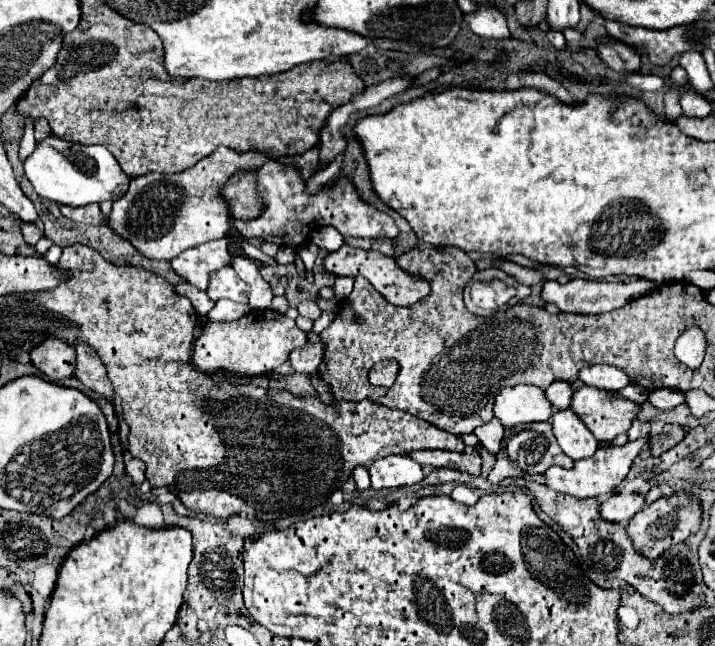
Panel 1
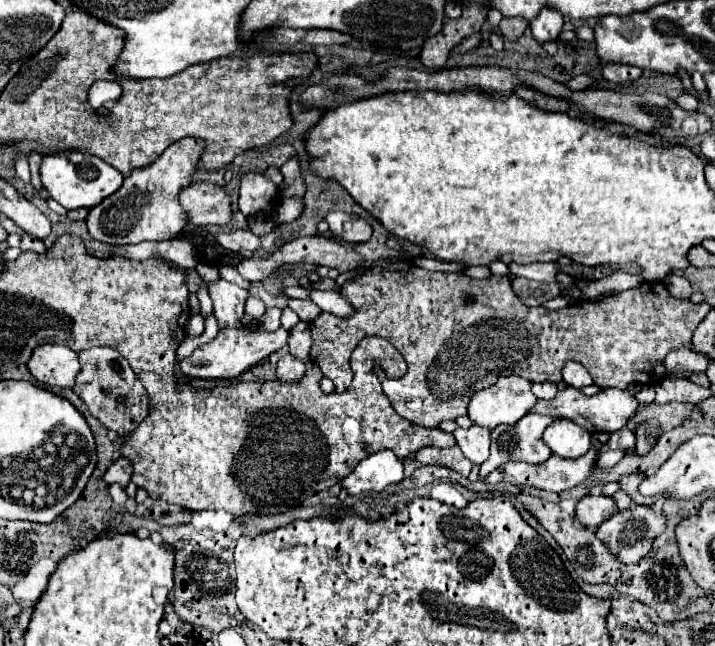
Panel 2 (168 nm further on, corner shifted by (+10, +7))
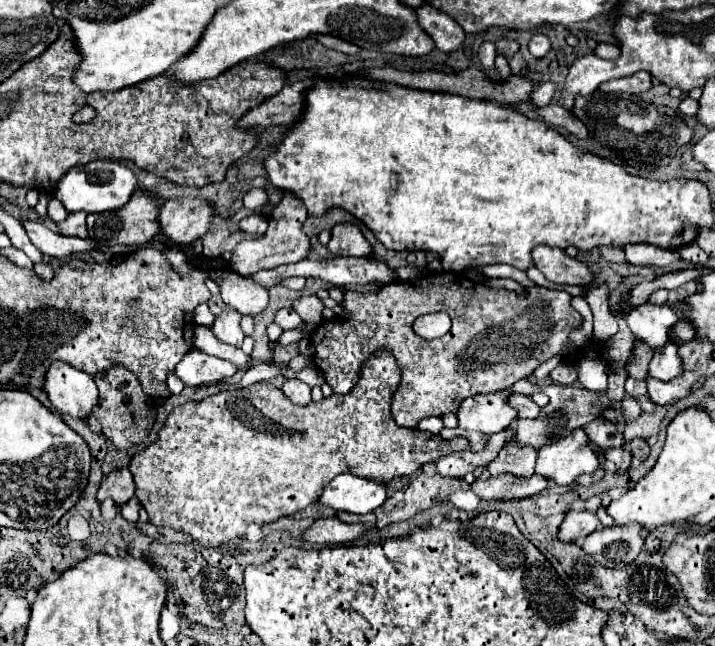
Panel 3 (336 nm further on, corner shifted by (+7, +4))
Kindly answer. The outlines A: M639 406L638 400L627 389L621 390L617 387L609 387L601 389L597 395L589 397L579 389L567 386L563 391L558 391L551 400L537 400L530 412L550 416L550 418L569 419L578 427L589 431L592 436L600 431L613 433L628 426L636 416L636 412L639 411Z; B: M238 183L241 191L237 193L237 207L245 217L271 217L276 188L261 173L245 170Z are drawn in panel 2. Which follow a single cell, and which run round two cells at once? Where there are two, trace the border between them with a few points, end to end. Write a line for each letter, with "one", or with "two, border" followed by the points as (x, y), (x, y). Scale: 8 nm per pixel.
A: one
B: one

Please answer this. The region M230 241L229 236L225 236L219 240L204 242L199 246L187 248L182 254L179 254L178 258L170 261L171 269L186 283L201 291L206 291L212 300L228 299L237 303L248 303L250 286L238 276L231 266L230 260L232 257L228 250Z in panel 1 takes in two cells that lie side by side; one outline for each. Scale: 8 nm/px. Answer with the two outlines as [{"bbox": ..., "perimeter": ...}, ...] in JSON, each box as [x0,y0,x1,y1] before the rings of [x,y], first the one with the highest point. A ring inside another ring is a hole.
[{"bbox":[170,236,230,291],"perimeter":[[[229,236],[187,248],[178,258],[170,261],[171,269],[201,291],[207,291],[211,273],[230,264]]]},{"bbox":[206,263,250,303],"perimeter":[[[230,263],[211,273],[206,292],[212,300],[228,299],[237,303],[248,303],[250,286],[238,276]]]}]

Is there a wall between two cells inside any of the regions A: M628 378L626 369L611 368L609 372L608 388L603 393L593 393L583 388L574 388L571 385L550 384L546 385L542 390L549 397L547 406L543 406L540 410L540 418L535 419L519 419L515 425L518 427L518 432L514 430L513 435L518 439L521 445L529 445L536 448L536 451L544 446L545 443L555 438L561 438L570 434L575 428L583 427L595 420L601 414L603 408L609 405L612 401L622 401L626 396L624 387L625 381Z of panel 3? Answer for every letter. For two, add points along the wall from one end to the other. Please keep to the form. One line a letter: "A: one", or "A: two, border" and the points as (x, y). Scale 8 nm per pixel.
A: one

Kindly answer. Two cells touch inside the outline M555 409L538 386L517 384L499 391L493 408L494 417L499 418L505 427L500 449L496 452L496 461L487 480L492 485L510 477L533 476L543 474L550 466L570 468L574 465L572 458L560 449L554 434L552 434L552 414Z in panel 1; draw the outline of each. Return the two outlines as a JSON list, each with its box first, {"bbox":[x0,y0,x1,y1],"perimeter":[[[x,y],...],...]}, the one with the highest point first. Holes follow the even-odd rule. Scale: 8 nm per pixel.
[{"bbox":[493,384,555,427],"perimeter":[[[517,384],[499,391],[493,408],[494,417],[503,427],[551,421],[555,409],[538,386]]]},{"bbox":[487,421,574,485],"perimeter":[[[551,421],[519,424],[514,427],[505,427],[504,436],[501,439],[500,449],[496,452],[496,461],[487,480],[492,485],[510,477],[533,476],[543,474],[550,466],[570,468],[574,465],[572,458],[560,449],[554,434],[552,434]]]}]

